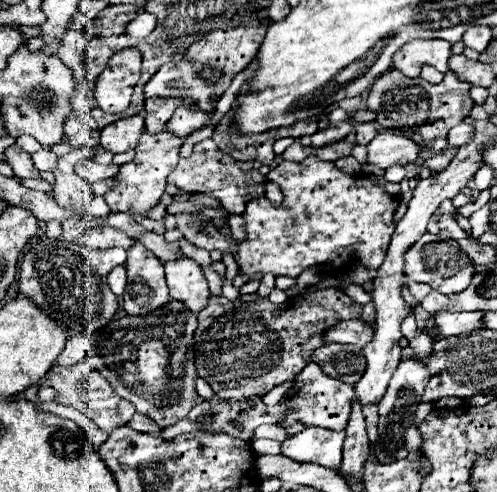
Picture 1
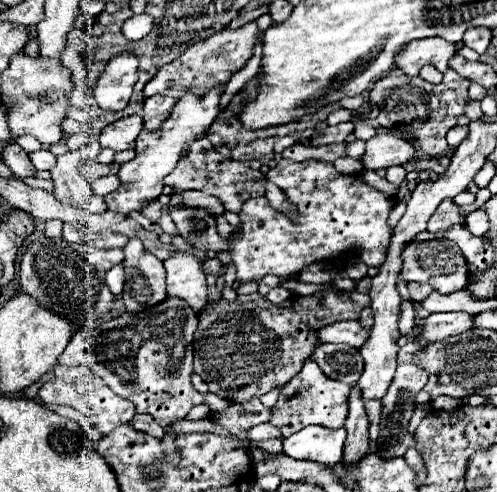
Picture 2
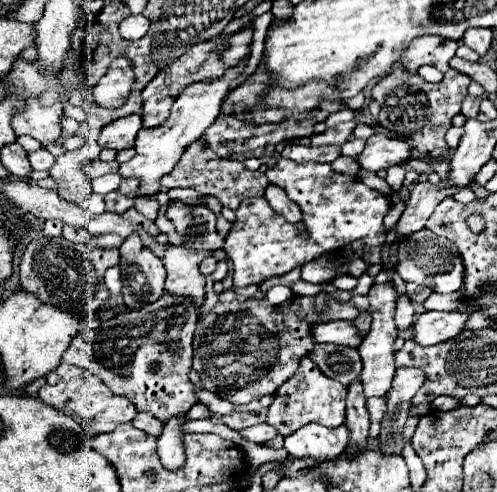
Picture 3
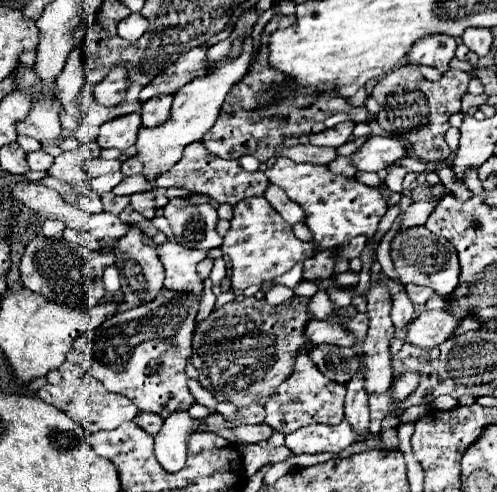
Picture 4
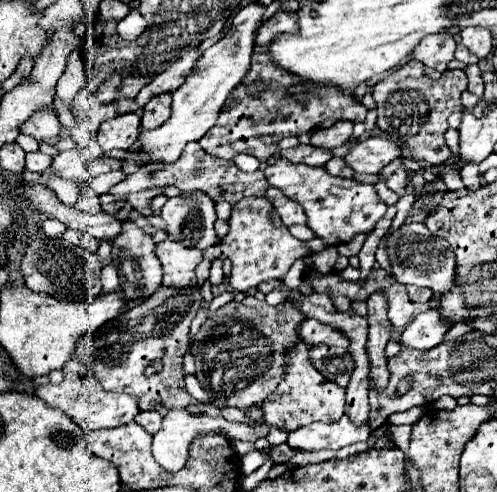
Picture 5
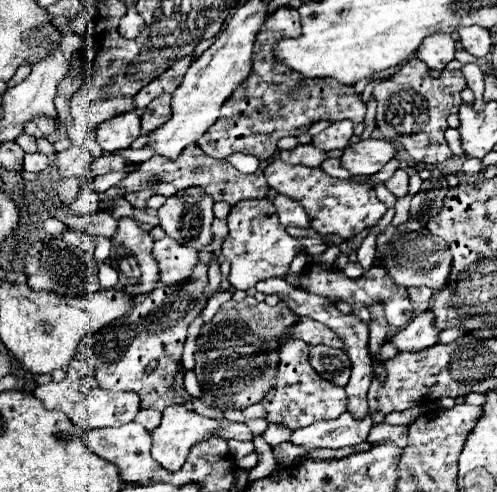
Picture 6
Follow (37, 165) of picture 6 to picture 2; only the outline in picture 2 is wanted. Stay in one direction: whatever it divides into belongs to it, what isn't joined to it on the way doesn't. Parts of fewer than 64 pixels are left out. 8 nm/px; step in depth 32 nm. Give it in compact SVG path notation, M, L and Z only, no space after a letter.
M38 150L38 152L32 152L30 154L30 160L32 160L32 164L34 164L34 168L36 170L52 170L54 168L54 154L52 152L48 152L48 150Z

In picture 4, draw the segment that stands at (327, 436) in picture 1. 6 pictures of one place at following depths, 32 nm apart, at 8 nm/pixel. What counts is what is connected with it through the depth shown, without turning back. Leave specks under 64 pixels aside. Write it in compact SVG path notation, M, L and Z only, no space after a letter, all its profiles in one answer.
M344 418L336 426L328 424L308 424L304 428L298 428L296 432L286 436L286 446L294 454L314 454L314 452L340 452L342 448L366 440L368 432L358 434L348 420Z

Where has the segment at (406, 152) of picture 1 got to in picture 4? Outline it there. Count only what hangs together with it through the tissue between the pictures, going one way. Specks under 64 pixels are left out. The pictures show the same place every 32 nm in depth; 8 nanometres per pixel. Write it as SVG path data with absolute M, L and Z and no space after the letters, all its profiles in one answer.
M370 136L352 156L352 164L360 172L378 172L406 156L406 148L398 138Z

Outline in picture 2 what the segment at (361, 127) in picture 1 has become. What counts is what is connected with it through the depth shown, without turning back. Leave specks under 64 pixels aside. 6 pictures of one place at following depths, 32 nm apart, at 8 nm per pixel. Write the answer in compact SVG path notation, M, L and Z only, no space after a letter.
M356 120L356 130L353 134L358 140L368 140L376 134L376 126L372 126L372 122L366 122L366 120Z

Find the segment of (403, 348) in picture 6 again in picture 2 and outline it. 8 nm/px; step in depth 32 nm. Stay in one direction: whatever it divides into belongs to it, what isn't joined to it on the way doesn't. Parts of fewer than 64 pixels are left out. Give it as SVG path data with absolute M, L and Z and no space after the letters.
M434 312L426 318L420 318L420 324L416 326L418 336L426 344L450 340L466 330L472 328L472 314L466 312Z

